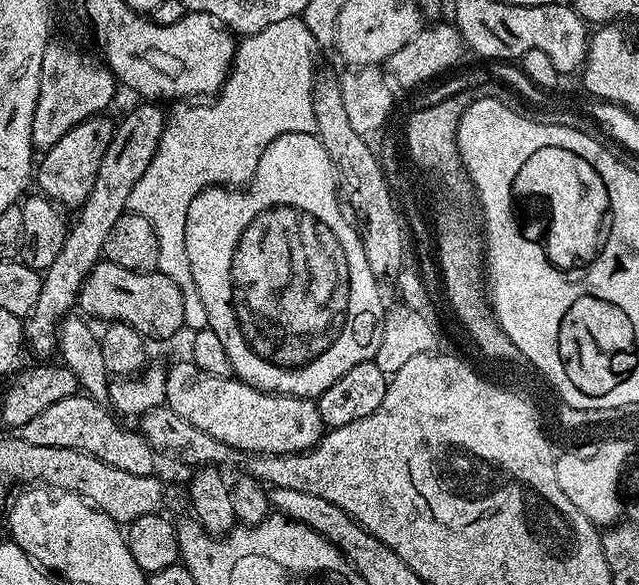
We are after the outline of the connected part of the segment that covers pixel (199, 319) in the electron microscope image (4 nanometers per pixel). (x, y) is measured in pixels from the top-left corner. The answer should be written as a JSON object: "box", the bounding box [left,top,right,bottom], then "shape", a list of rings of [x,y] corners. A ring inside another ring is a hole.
{"box":[127,16,317,329],"shape":[[[300,16],[282,18],[282,22],[270,22],[270,26],[245,35],[237,47],[228,79],[215,99],[197,103],[200,104],[197,108],[176,108],[167,113],[156,153],[150,158],[150,166],[146,166],[145,173],[138,178],[138,182],[134,182],[134,188],[130,190],[127,211],[145,216],[154,226],[154,234],[158,234],[159,271],[174,278],[174,282],[178,282],[178,290],[182,290],[184,295],[182,306],[185,329],[208,327],[206,306],[198,294],[194,274],[190,274],[190,258],[186,258],[186,210],[190,210],[190,202],[194,202],[203,188],[220,186],[225,182],[251,180],[266,146],[270,146],[274,138],[295,132],[315,133],[312,51],[317,51],[317,48],[315,38]]]}

